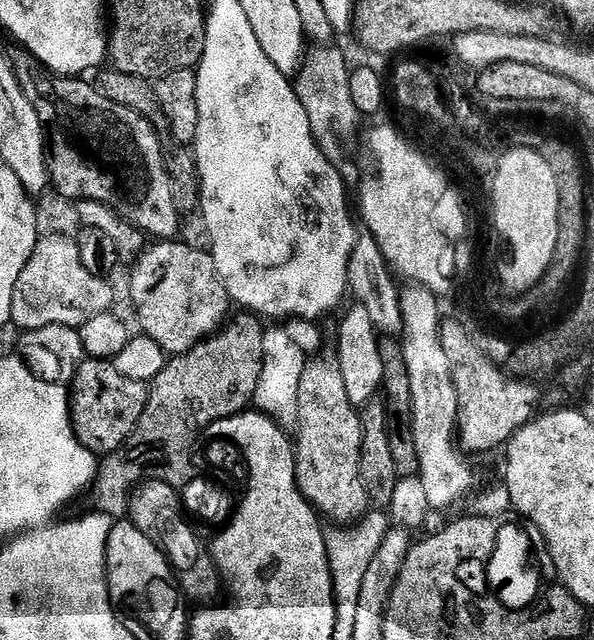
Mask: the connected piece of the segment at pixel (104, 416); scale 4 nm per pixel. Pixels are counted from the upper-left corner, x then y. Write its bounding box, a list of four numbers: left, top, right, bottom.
[70,357,148,456]

